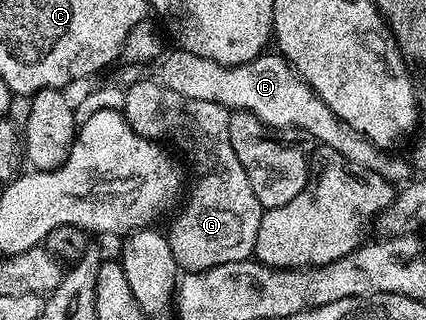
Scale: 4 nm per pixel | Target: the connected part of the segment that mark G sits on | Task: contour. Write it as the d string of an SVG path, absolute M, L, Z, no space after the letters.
M143 77L125 87L123 108L125 120L131 125L131 129L135 129L135 133L139 133L145 139L154 141L174 139L185 150L186 157L191 162L197 163L197 180L193 183L193 192L190 195L188 192L187 202L180 208L181 216L174 221L173 228L168 228L167 231L171 253L175 257L178 268L185 273L206 271L215 265L227 265L249 259L253 255L263 208L255 197L255 189L251 189L251 181L247 181L247 173L243 165L239 165L239 157L235 157L235 149L231 149L230 112L220 107L218 103L195 101L191 97L183 97L161 86L152 78L149 79Z

